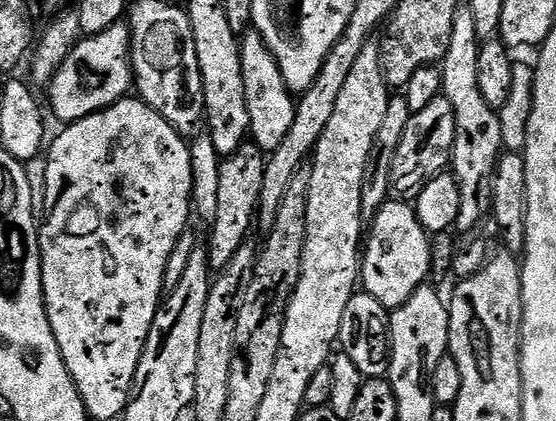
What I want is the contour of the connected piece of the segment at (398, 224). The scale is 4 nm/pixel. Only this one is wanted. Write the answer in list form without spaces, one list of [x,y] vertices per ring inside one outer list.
[[[389,201],[374,217],[362,243],[360,283],[363,294],[374,297],[384,307],[401,307],[431,276],[432,240],[420,224],[416,208],[408,201]]]

